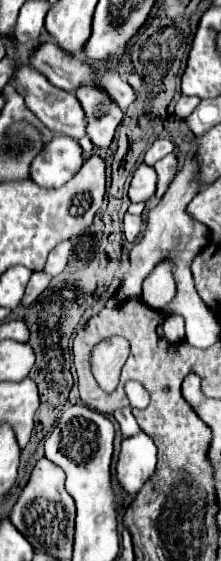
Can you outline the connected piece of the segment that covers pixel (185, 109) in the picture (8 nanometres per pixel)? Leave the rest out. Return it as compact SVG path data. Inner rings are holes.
M181 95L181 99L175 103L175 115L181 117L181 119L189 117L199 101L201 101L199 97L185 97L185 95Z

